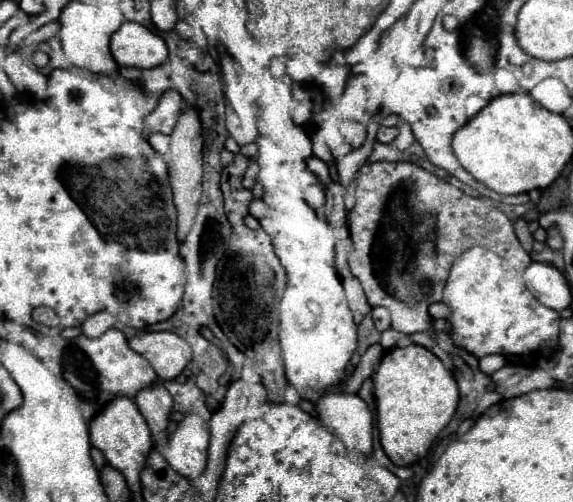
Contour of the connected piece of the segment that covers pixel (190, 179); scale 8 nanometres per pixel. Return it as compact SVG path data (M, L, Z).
M184 110L176 122L174 132L170 134L170 152L168 152L168 176L170 176L170 190L174 196L174 206L178 212L176 218L176 240L184 244L200 200L202 192L202 138L200 138L200 124L194 110Z

